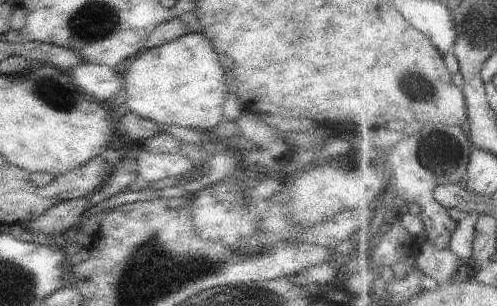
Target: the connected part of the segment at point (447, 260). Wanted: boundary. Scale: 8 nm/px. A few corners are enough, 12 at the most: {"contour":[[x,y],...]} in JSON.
{"contour":[[423,242],[418,267],[438,283],[455,280],[461,257]]}

